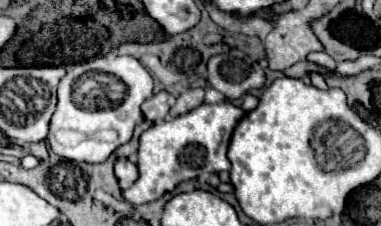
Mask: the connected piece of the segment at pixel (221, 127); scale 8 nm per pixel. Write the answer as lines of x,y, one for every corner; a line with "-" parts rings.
225,101
219,105
203,103
191,113
179,115
171,121
157,121
139,137
139,179
133,187
123,191
123,197
133,205
151,203
173,191
179,183
191,181
209,173
229,171
227,147
243,109

